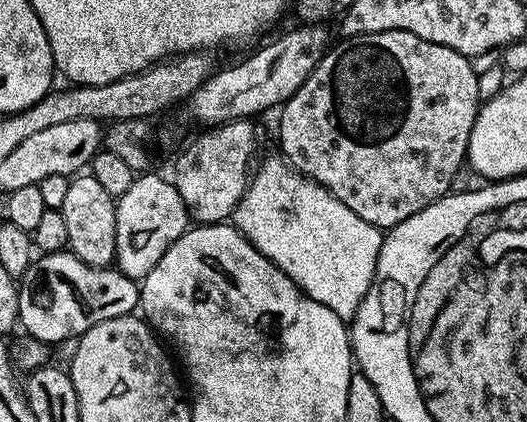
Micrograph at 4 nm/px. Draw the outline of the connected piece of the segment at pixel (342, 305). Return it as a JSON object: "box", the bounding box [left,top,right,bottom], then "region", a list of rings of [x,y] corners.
{"box":[232,157,383,320],"region":[[[284,157],[260,159],[259,165],[252,171],[251,184],[246,188],[245,195],[239,204],[233,207],[232,225],[237,227],[242,238],[251,240],[251,244],[271,264],[278,266],[311,300],[319,300],[335,316],[349,320],[357,313],[363,296],[369,291],[369,286],[374,280],[375,264],[383,232],[378,226],[367,224],[343,200],[339,200],[325,186],[306,178],[304,174],[294,170]]]}

